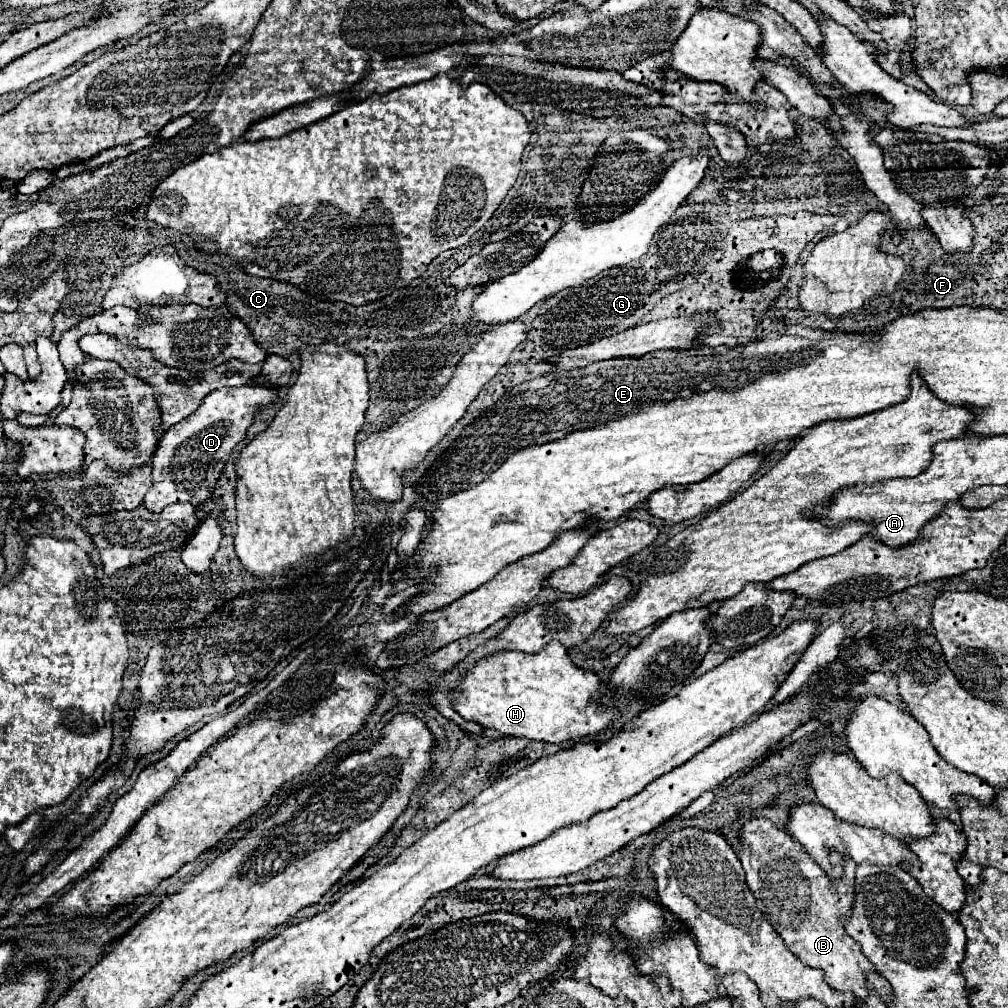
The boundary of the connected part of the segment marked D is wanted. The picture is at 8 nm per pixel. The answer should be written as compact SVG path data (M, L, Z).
M223 386L211 392L191 416L173 424L163 434L153 458L153 486L147 492L143 506L159 514L165 506L175 502L191 502L195 506L205 502L211 496L225 462L239 442L243 442L245 430L253 422L253 414L273 402L275 396L277 392L273 386Z

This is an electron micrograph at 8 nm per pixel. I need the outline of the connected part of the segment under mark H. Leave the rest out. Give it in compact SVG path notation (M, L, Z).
M551 640L541 652L537 654L523 654L503 650L491 656L481 658L475 662L471 670L467 670L457 688L451 692L451 704L457 714L461 714L469 722L477 722L483 728L495 728L503 736L523 736L529 740L541 740L559 744L571 738L585 738L603 732L611 722L617 718L617 710L605 710L597 702L593 702L601 692L599 676L589 670L581 670L573 666L567 650L559 644L559 640Z

